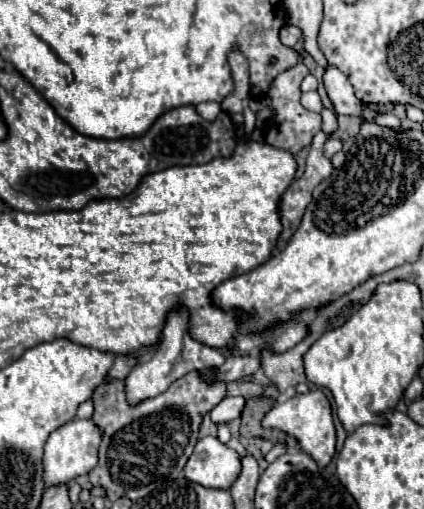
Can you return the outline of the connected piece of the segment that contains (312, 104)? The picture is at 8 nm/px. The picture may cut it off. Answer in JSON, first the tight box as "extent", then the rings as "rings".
{"extent":[302,91,322,113],"rings":[[[310,91],[310,93],[302,93],[302,105],[310,111],[316,111],[320,113],[322,111],[322,101],[320,101],[320,95],[318,91]]]}

